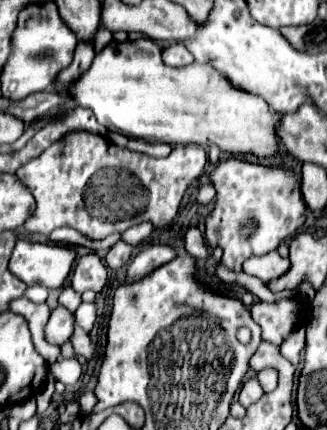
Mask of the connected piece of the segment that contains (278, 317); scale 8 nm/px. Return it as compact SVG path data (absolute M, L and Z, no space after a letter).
M284 299L280 305L270 307L264 301L258 301L250 307L252 319L262 327L262 339L280 347L282 341L298 327L302 315L302 303L296 299Z

